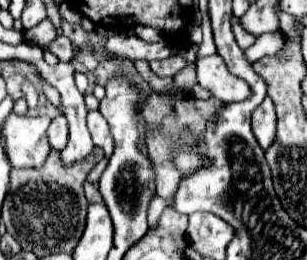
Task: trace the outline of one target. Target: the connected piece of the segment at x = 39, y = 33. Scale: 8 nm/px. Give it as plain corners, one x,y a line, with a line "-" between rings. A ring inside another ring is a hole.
45,18
36,29
25,33
24,37
29,44
44,47
56,39
57,32
51,21

